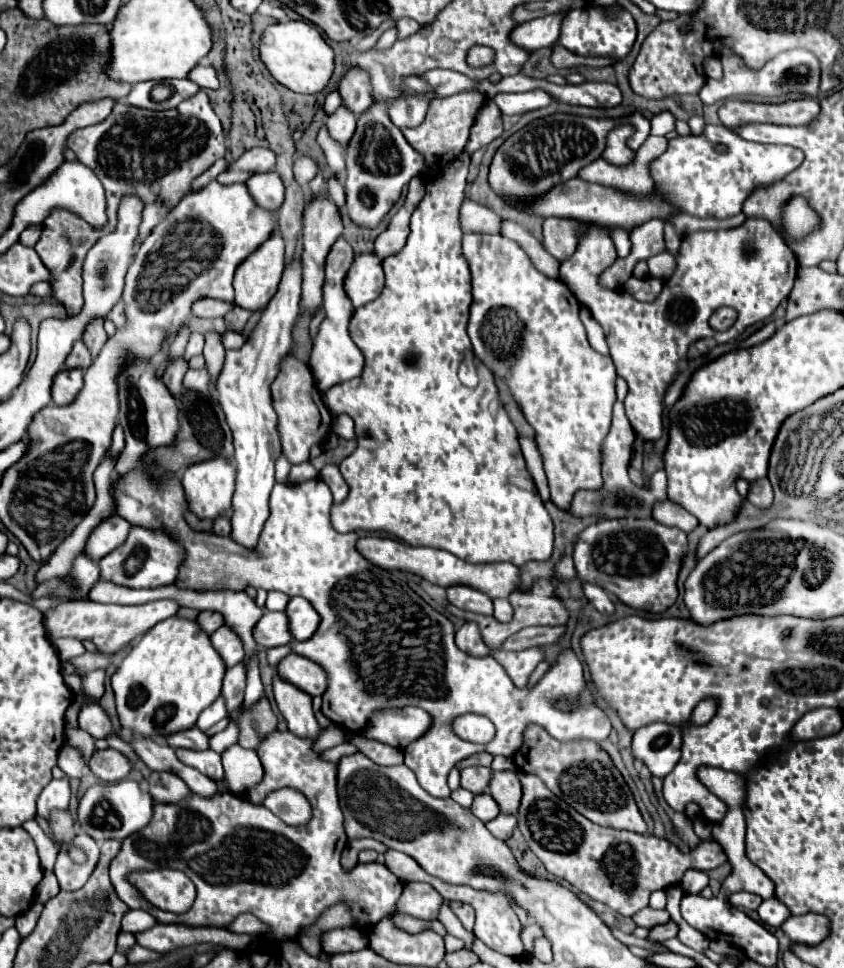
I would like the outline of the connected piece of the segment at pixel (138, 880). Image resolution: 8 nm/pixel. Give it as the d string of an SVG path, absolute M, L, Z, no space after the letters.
M155 869L155 871L133 871L129 883L157 909L171 913L185 913L195 901L193 881L177 869Z

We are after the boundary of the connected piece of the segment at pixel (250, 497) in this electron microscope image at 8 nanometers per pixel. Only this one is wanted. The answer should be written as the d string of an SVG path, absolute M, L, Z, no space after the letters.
M297 243L293 261L285 267L279 291L261 313L259 323L249 333L241 349L226 350L223 373L217 381L221 409L233 433L233 465L235 465L235 493L233 493L233 539L245 547L255 547L263 523L267 521L269 496L275 485L275 461L281 455L281 439L277 431L277 413L271 405L271 383L279 373L283 357L293 343L291 329L299 315L301 301L301 243Z

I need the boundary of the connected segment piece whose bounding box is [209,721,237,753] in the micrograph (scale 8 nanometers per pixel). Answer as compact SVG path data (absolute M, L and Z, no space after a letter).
M233 721L227 725L225 731L219 731L213 737L209 737L209 747L217 753L223 753L233 743L237 743L237 725Z

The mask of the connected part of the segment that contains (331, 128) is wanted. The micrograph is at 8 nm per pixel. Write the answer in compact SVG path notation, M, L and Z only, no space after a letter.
M339 107L331 117L327 117L325 125L327 125L327 131L329 131L331 139L335 139L343 147L347 147L353 133L355 133L357 121L355 121L355 115L351 111L347 111L345 107Z

